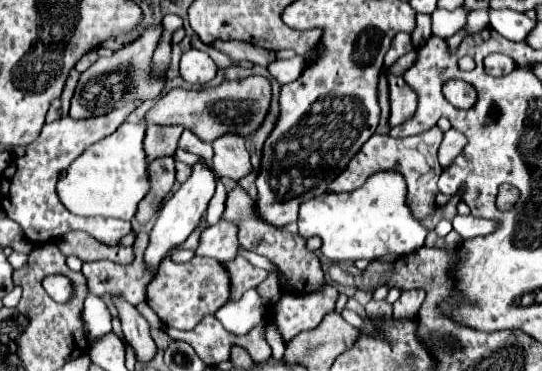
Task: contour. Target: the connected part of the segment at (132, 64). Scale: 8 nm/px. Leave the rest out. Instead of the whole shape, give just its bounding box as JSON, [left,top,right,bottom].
[70,26,164,118]

